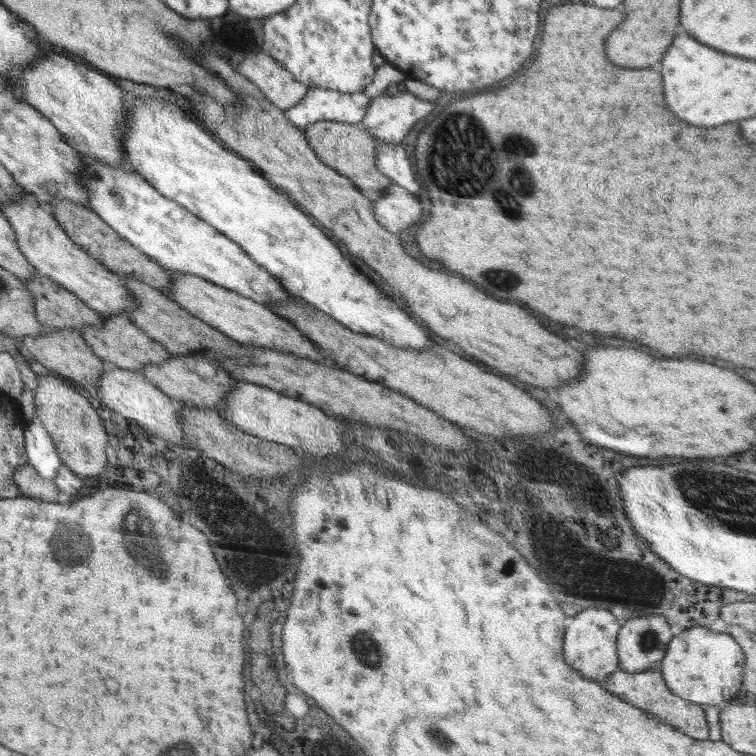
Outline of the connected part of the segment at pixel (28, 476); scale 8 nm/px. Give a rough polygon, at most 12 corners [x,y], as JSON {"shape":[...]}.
{"shape":[[32,465],[15,475],[20,496],[57,502],[56,483]]}

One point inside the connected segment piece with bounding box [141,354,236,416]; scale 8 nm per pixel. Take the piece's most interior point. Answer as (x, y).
(196, 378)

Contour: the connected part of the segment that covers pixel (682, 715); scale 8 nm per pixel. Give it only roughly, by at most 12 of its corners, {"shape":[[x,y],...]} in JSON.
{"shape":[[657,668],[618,669],[601,683],[696,740],[704,706],[670,692]]}

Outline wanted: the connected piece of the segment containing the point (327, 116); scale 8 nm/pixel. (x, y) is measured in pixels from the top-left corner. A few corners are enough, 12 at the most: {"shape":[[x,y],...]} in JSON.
{"shape":[[309,89],[284,110],[298,128],[360,122],[372,97]]}

